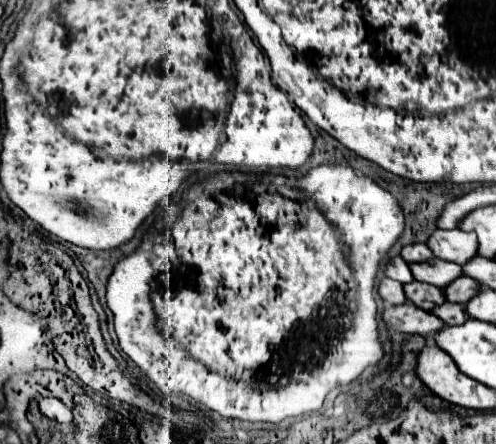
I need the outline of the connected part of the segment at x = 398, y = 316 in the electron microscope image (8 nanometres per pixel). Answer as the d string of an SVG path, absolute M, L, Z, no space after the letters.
M398 305L398 307L388 307L384 311L384 321L388 329L400 331L400 333L418 333L418 335L434 335L444 327L444 321L436 317L430 311L418 309L416 305Z

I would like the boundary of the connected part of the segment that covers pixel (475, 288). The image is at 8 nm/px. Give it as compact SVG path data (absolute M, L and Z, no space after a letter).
M458 277L456 281L452 281L444 293L446 299L452 303L468 303L472 299L472 295L476 295L480 291L480 283L472 281L472 277Z

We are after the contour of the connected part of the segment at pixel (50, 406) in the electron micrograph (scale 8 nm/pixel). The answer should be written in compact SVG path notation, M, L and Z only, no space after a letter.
M46 397L46 399L38 401L38 405L40 405L40 413L46 415L48 419L54 419L58 423L70 423L72 421L72 409L68 409L60 399Z

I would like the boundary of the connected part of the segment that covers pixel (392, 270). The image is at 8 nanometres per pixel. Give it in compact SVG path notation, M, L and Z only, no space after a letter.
M400 255L394 257L394 259L388 263L388 267L386 267L386 275L388 275L390 279L400 281L400 283L410 283L410 281L414 281L412 271L410 271L410 265L408 265Z

